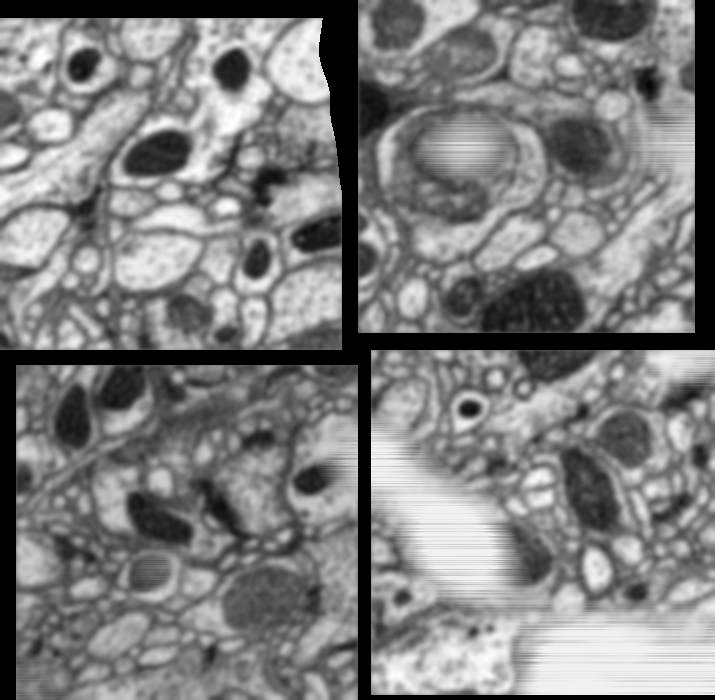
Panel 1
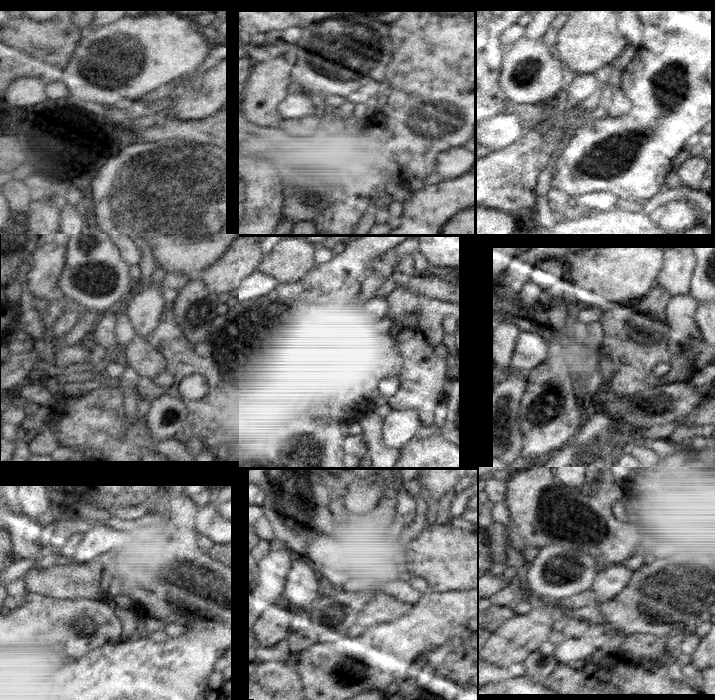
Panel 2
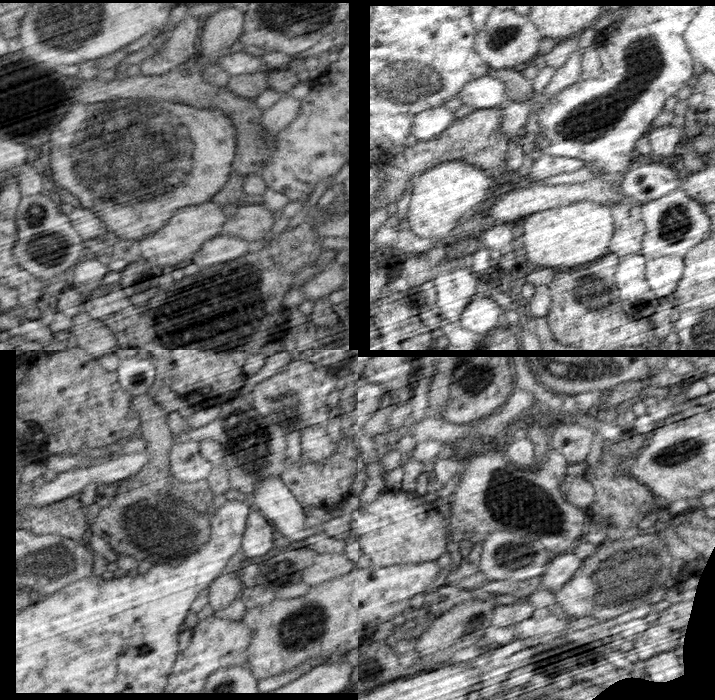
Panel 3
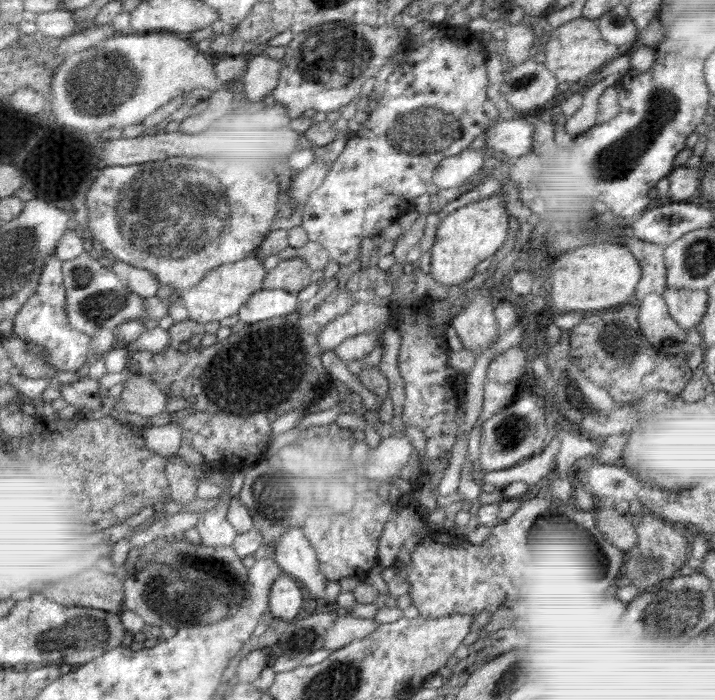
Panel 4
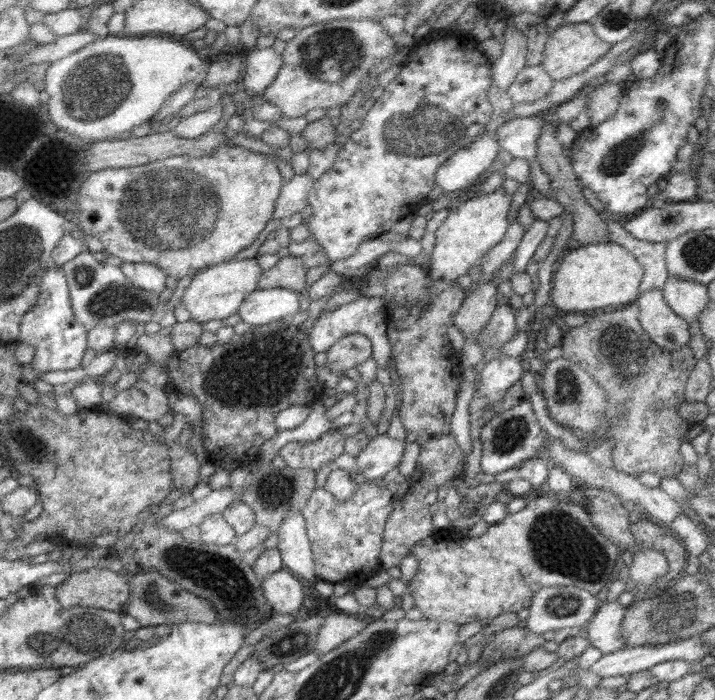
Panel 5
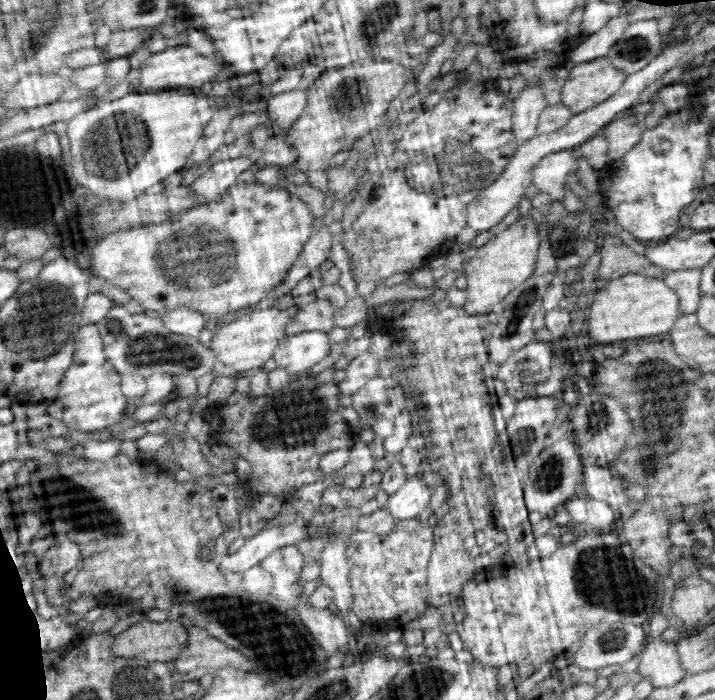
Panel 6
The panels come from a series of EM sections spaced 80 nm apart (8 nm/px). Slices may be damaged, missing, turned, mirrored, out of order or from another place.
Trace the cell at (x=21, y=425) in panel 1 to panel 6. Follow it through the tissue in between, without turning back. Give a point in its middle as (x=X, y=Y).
(x=413, y=499)

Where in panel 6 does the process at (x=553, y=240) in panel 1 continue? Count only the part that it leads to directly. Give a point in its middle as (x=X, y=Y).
(x=318, y=314)

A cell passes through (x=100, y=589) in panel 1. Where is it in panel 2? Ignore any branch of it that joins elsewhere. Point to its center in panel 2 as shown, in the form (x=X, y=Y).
(x=330, y=672)

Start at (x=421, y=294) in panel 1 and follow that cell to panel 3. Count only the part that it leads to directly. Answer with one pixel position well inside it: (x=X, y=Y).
(x=89, y=273)

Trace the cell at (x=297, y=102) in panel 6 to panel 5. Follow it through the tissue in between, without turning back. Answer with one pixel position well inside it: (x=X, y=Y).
(x=263, y=65)

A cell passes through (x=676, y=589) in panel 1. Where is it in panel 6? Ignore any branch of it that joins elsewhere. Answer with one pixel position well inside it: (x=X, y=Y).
(x=375, y=674)

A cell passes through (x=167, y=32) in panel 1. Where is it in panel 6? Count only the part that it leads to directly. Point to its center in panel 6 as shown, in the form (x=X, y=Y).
(x=589, y=84)

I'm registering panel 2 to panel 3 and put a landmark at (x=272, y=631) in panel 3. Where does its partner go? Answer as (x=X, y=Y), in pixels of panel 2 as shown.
(x=318, y=674)

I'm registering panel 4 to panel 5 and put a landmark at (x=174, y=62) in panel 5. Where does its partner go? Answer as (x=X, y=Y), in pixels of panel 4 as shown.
(x=174, y=62)

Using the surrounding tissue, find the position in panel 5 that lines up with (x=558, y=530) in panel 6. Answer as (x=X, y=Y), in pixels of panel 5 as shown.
(x=516, y=495)

